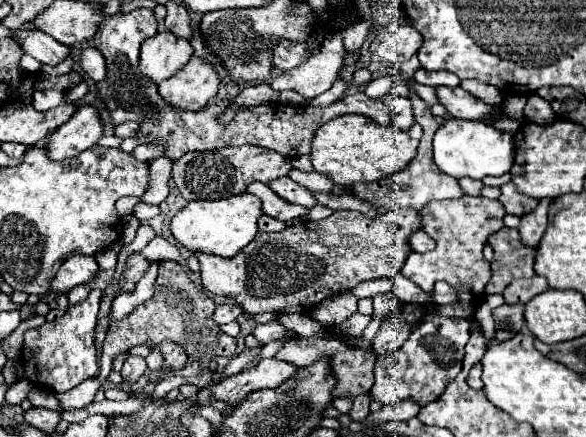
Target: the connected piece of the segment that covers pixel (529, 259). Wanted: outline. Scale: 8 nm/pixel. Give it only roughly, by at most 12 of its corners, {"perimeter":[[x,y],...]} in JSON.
{"perimeter":[[518,229],[488,237],[494,249],[486,295],[514,279],[534,277],[536,249],[520,243]]}

